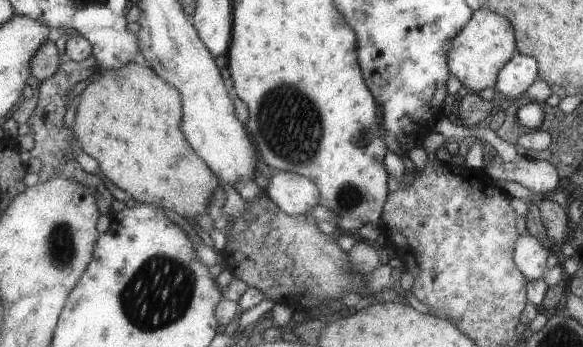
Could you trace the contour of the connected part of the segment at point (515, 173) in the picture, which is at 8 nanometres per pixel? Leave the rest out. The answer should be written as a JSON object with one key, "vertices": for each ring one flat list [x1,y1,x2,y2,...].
{"vertices":[[488,156,484,171,494,181,498,179,516,181,539,196,548,193,548,191,554,191,560,185,561,175,552,162,521,157,518,157,517,160,498,164]]}

